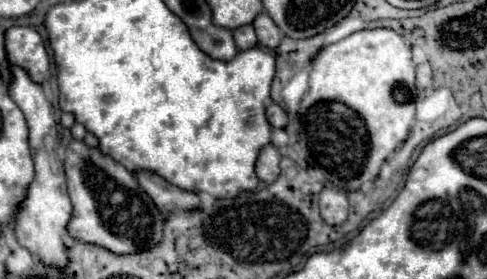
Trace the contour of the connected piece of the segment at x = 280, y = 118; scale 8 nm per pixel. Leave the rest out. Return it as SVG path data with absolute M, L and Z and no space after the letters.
M268 104L266 108L266 114L268 114L268 122L274 126L274 128L284 128L288 124L288 114L286 110L280 106L280 104Z

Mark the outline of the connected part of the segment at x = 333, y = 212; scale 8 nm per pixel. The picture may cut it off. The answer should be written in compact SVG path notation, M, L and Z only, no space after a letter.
M324 188L320 192L320 216L326 224L342 224L348 216L348 198L344 192L334 188Z

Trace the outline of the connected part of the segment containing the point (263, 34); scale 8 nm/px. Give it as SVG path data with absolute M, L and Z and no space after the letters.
M266 12L258 14L252 26L254 26L254 30L256 30L256 34L258 34L258 42L260 42L262 46L276 48L276 46L280 44L282 32L278 30L278 26L272 22L272 18L270 18Z

